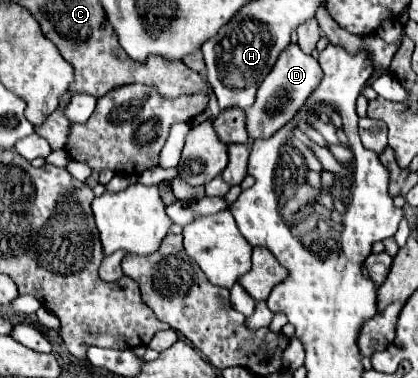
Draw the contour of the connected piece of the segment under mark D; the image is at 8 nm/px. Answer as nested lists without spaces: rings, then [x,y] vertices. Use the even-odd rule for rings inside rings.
[[[292,41],[286,47],[286,51],[282,51],[282,55],[278,57],[276,65],[272,67],[268,77],[258,87],[256,103],[246,109],[246,129],[248,129],[248,135],[252,139],[274,135],[280,127],[284,127],[296,115],[296,111],[304,105],[304,101],[320,85],[320,81],[322,81],[322,69],[320,69],[318,61],[312,55],[306,55]]]

